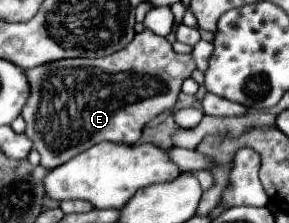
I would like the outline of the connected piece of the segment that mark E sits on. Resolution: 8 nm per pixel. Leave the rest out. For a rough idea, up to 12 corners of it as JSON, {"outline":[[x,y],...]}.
{"outline":[[145,29],[27,69],[25,135],[55,169],[137,143],[195,69]]}

